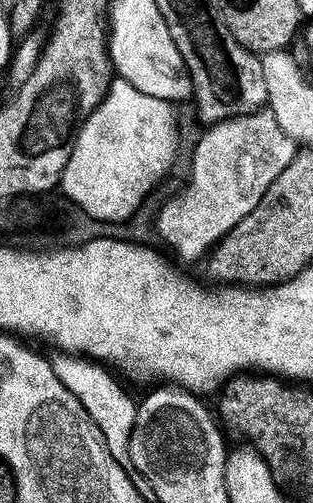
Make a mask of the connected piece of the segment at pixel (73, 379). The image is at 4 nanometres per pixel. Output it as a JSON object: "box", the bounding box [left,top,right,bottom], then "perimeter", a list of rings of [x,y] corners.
{"box":[50,355,136,470],"perimeter":[[[82,355],[55,356],[59,357],[52,356],[50,363],[57,379],[61,379],[61,383],[65,383],[65,387],[69,391],[73,391],[73,395],[77,395],[81,407],[85,407],[85,411],[89,411],[89,415],[93,419],[93,423],[97,423],[97,427],[101,431],[113,459],[117,459],[117,463],[121,463],[123,469],[130,470],[129,439],[135,426],[136,398],[131,398],[119,386],[118,379],[114,377],[116,374],[110,368]]]}

